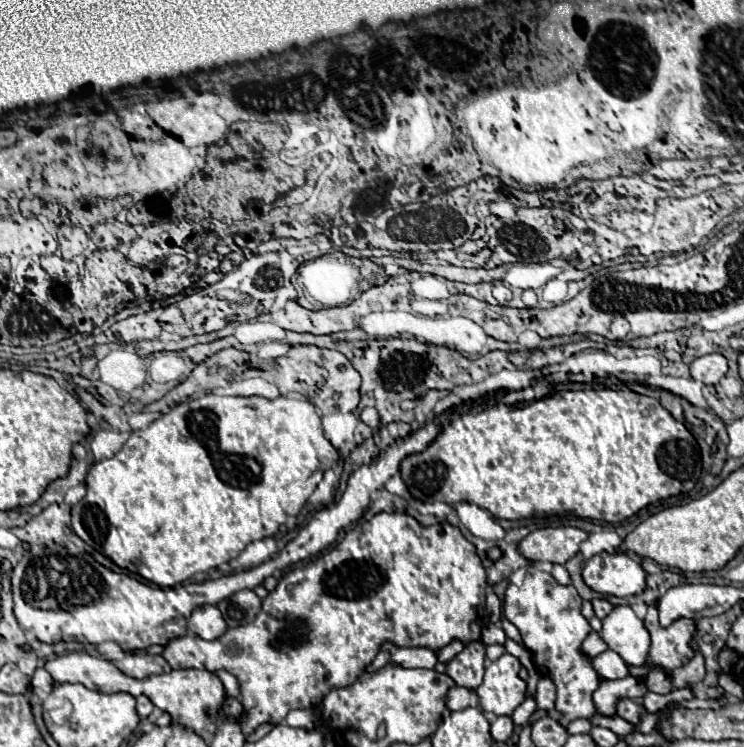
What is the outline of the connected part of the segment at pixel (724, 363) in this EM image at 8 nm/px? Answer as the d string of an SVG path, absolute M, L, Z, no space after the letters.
M710 353L704 357L698 357L690 365L690 375L696 381L702 381L706 385L716 385L728 371L728 359L720 353Z

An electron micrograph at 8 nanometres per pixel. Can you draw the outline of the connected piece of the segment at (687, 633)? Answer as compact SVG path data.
M656 605L648 607L648 615L644 619L646 629L650 631L652 637L652 647L646 659L644 667L630 667L630 675L636 675L640 679L644 679L648 665L662 665L664 669L676 669L686 665L694 651L690 649L690 637L694 635L696 627L694 621L690 619L678 619L676 623L672 623L672 627L662 629L658 625L658 615L656 615Z

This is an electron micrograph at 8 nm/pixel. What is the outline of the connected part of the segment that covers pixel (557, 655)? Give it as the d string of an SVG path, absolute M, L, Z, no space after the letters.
M532 563L528 565L522 585L508 585L504 595L504 617L518 627L524 647L532 653L536 671L554 681L560 725L566 727L570 721L580 717L596 717L598 711L592 693L600 687L602 677L592 667L592 659L582 651L582 641L588 637L592 627L582 615L582 597L574 585L560 585L550 573L540 571Z

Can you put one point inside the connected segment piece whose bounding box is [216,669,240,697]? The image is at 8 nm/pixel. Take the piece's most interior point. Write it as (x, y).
(231, 685)

